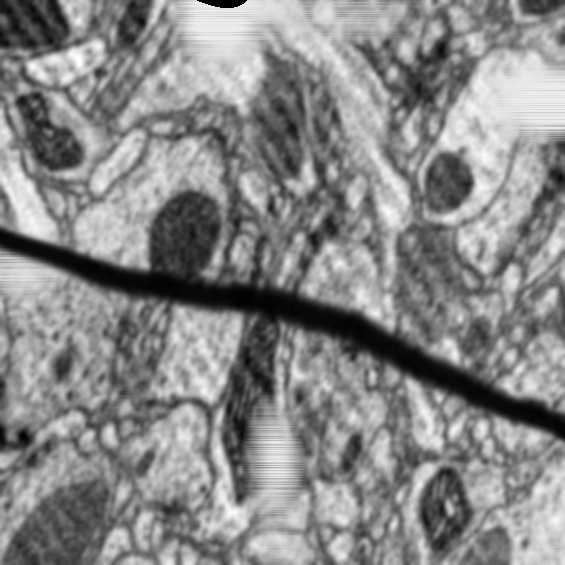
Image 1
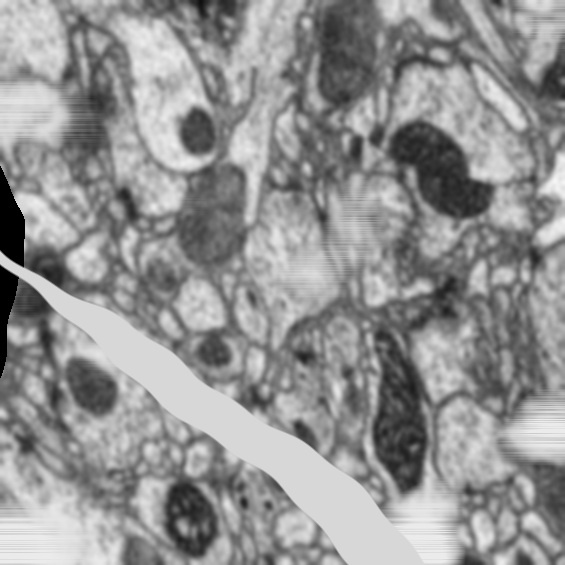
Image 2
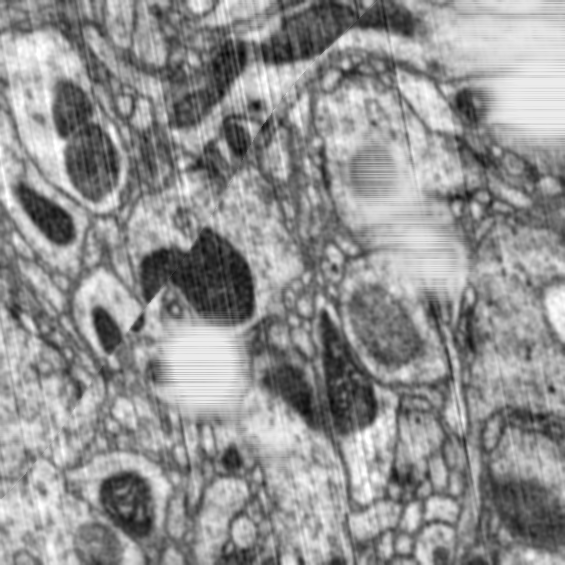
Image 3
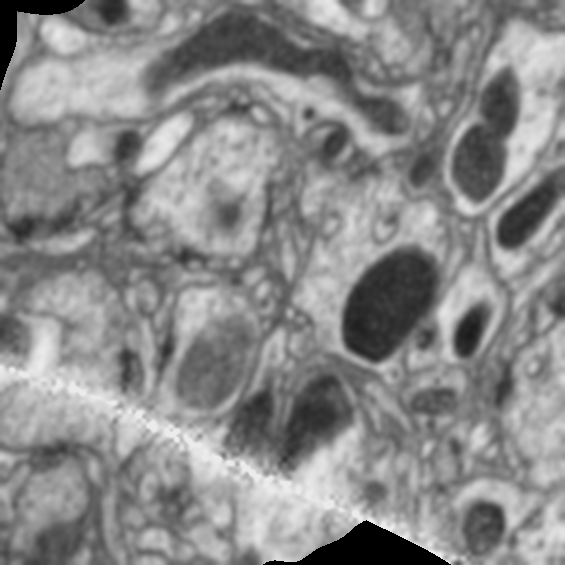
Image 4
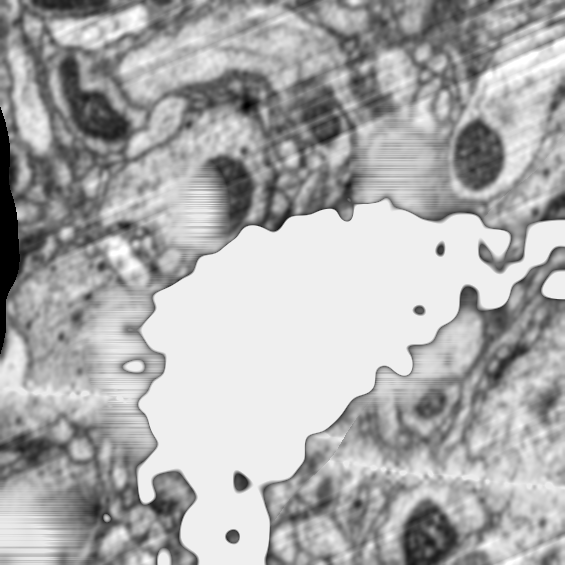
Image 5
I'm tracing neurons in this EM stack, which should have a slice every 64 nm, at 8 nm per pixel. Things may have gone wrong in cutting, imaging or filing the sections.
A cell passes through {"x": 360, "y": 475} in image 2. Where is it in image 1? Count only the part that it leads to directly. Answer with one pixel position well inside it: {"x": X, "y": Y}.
{"x": 335, "y": 505}

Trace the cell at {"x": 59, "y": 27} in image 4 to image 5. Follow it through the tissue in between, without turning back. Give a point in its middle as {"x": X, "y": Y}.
{"x": 90, "y": 34}

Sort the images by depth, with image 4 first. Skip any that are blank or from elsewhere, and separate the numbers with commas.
4, 3, 5, 1, 2

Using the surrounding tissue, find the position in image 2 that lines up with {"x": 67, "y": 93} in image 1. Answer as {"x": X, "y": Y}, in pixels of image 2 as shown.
{"x": 534, "y": 26}

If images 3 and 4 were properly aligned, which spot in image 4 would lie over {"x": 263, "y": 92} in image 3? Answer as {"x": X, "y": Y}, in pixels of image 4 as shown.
{"x": 302, "y": 101}

